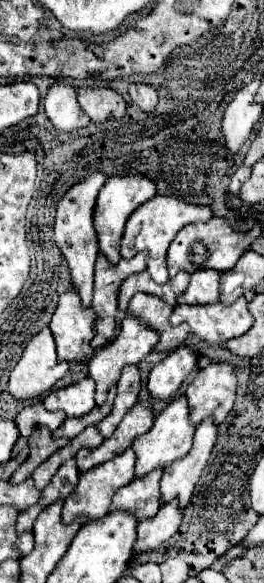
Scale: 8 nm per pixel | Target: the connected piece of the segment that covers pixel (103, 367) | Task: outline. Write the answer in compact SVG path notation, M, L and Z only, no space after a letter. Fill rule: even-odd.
M125 315L125 317L121 319L121 331L119 331L119 335L117 335L109 345L105 345L103 349L99 349L93 359L87 361L87 365L89 365L89 375L93 377L93 381L95 381L95 385L97 385L97 393L95 393L95 403L97 403L97 405L103 405L103 401L105 401L111 385L119 383L121 369L123 369L125 365L137 365L141 359L145 359L145 357L153 351L153 347L155 347L157 341L159 341L159 335L157 335L155 331L151 331L149 327L145 327L137 317Z

